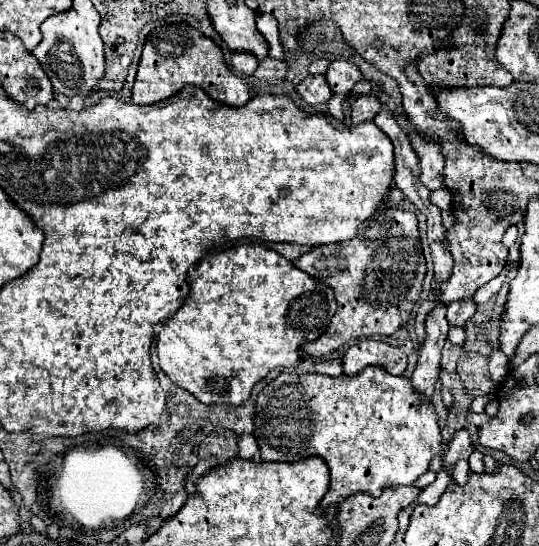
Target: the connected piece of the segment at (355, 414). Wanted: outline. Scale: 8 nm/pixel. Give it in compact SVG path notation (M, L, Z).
M368 366L362 372L354 374L354 376L338 376L338 378L330 378L324 374L296 374L296 372L282 372L280 376L276 376L270 384L264 386L264 390L258 394L256 398L256 418L254 418L254 436L258 440L260 446L260 454L262 460L266 462L298 462L306 456L322 456L330 468L330 490L326 492L326 496L322 498L322 508L328 508L330 504L340 502L346 496L352 496L354 492L362 490L368 492L372 496L380 496L382 488L388 486L400 486L400 484L412 484L418 476L422 476L428 470L430 460L442 450L442 434L440 434L440 426L438 426L438 414L432 406L430 400L422 400L422 396L414 390L412 380L406 376L394 376L390 374L386 368L382 366Z

